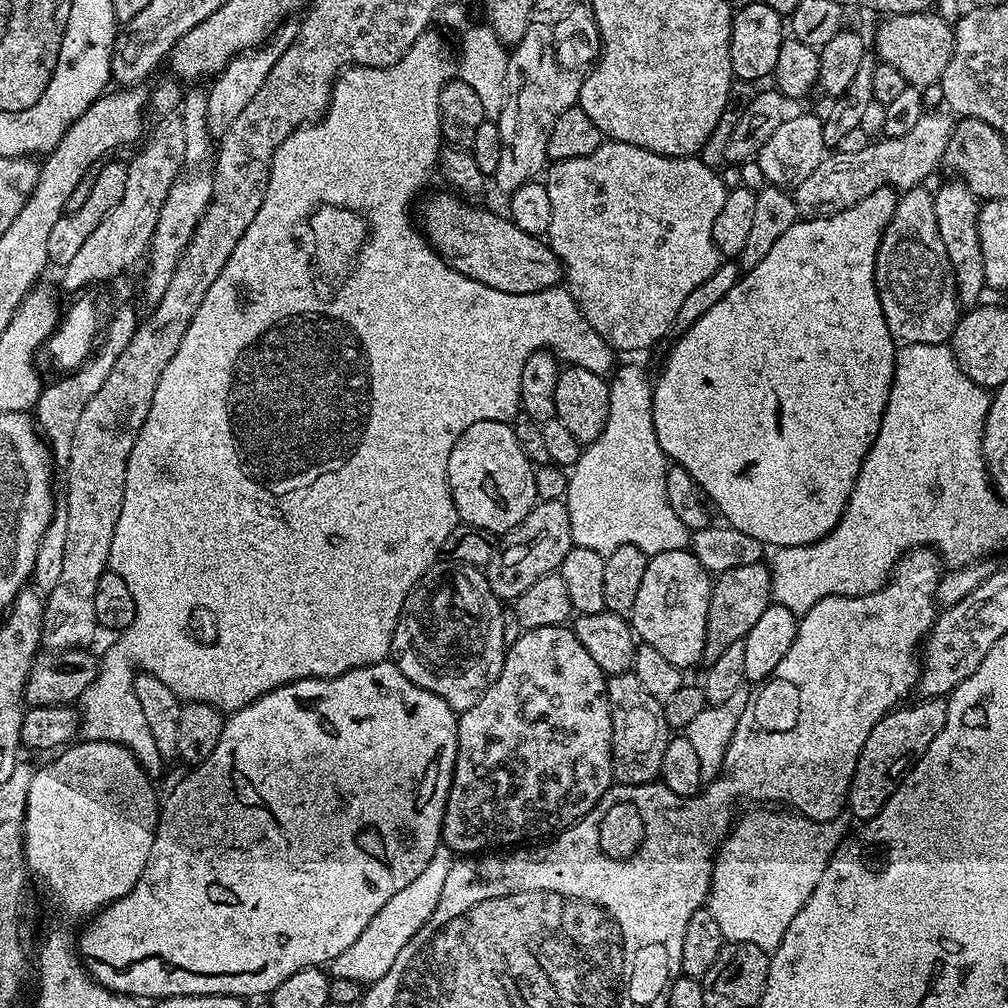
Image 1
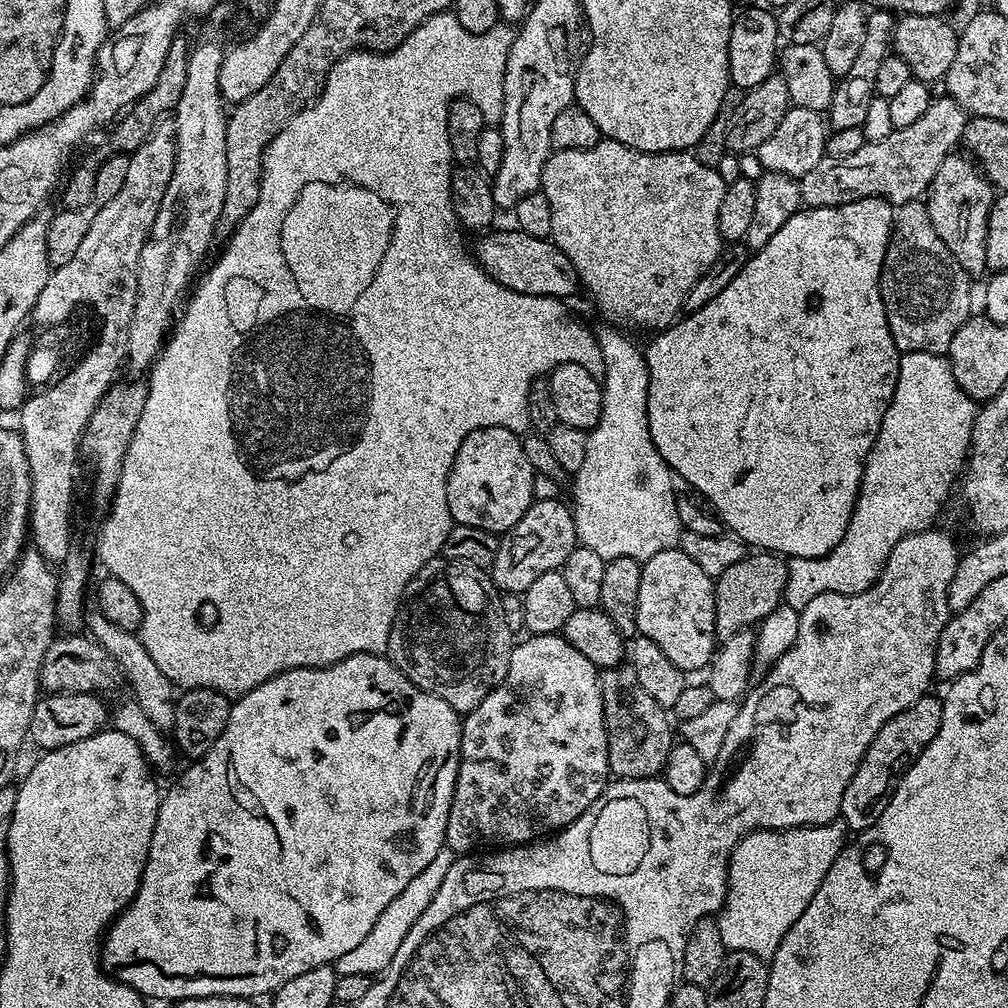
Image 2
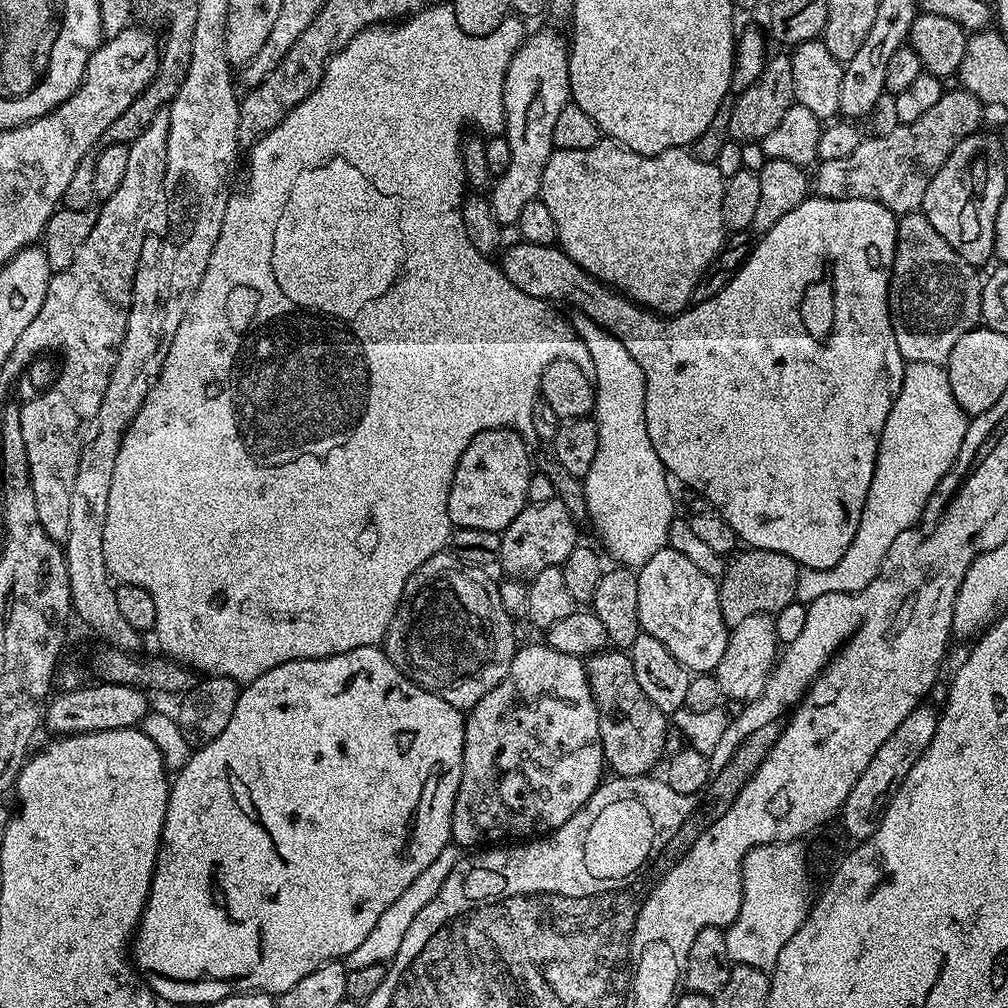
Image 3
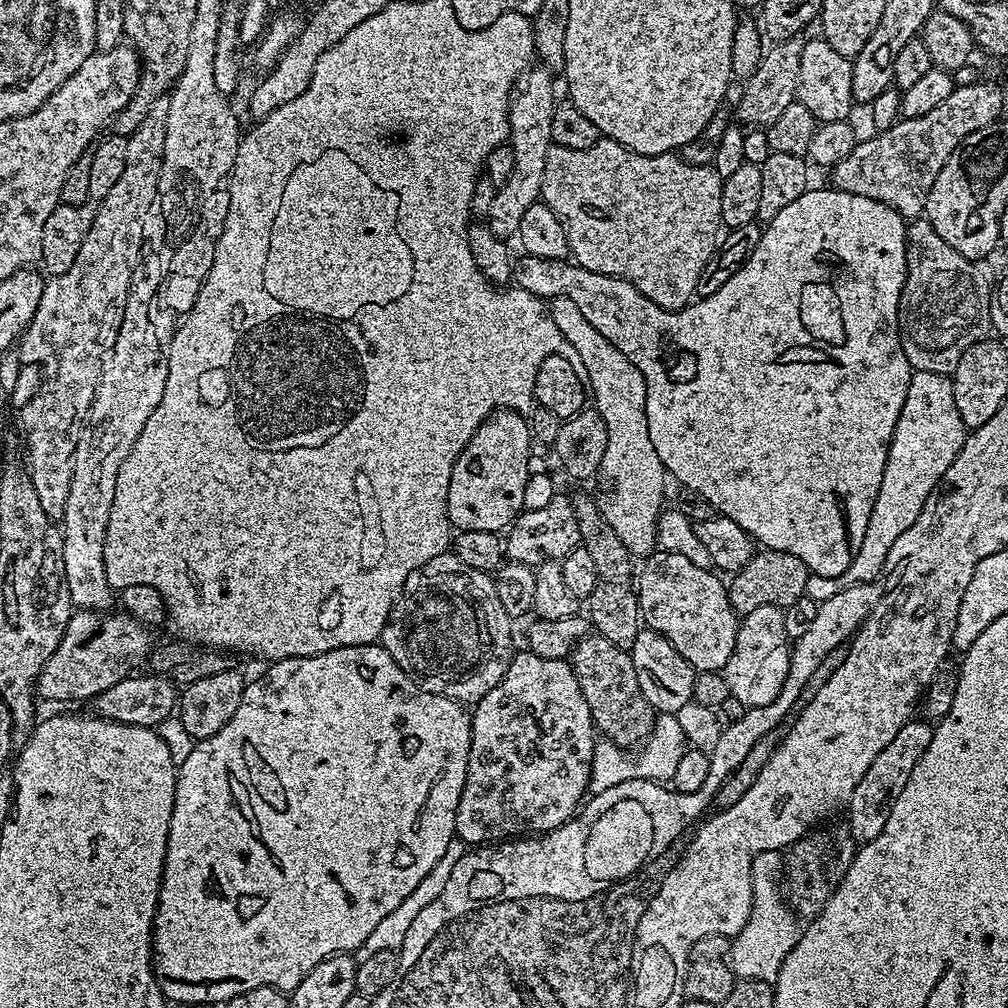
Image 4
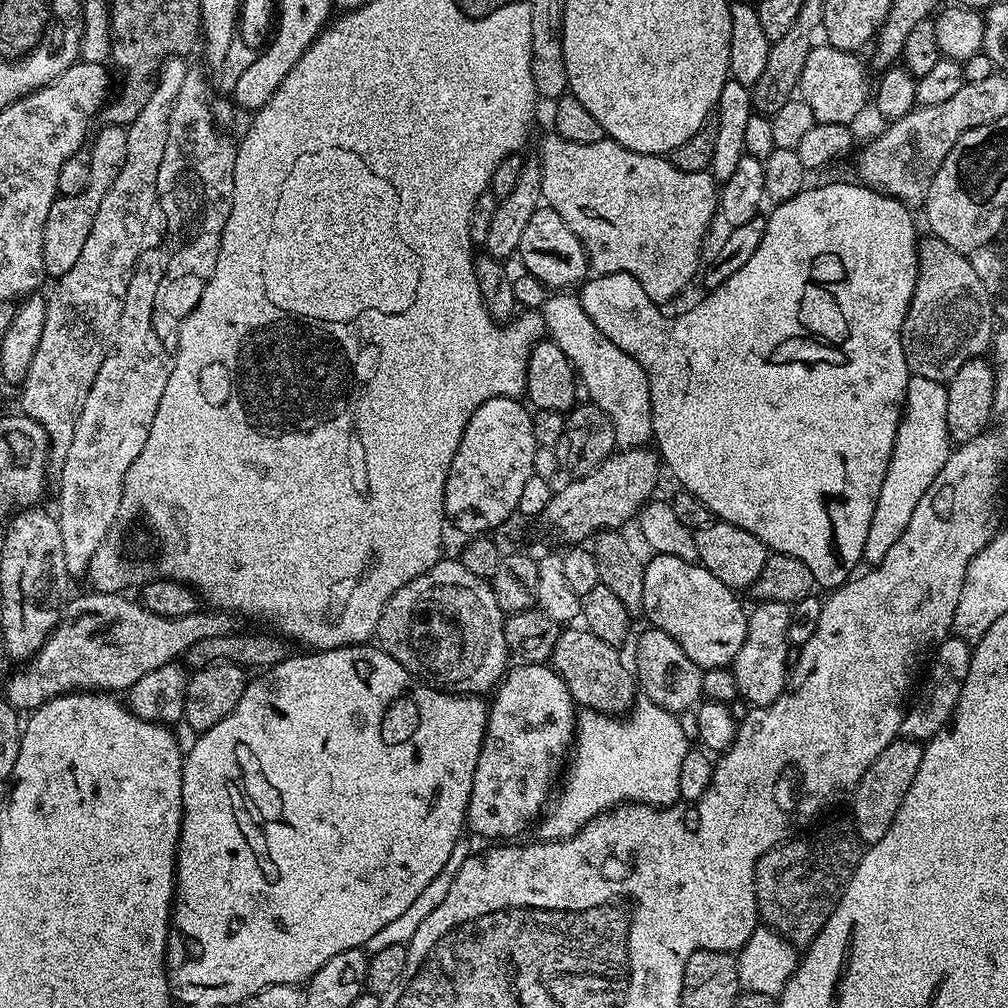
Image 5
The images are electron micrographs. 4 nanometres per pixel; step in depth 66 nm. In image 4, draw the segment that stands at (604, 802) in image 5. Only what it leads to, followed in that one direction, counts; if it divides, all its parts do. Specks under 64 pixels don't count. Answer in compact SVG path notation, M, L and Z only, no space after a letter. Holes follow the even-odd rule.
M675 714L657 715L652 732L635 754L613 744L607 738L601 739L594 750L591 791L593 793L601 792L610 786L618 786L618 782L627 780L671 781L674 769L678 767L678 761L681 760L685 747L684 731L682 726L678 726L678 718ZM636 754L637 756L632 756Z

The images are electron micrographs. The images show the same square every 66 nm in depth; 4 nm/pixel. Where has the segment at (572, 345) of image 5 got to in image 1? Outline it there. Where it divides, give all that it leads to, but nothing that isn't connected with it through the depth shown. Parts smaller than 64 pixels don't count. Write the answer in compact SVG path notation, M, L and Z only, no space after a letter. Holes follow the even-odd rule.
M621 363L615 369L608 385L610 414L602 434L581 451L578 462L568 472L566 503L570 514L570 534L577 548L594 550L599 556L609 556L618 546L638 546L648 557L666 550L685 550L690 544L690 529L678 519L678 514L668 501L666 474L670 461L662 446L658 446L658 434L654 434L652 417L653 381L636 364Z

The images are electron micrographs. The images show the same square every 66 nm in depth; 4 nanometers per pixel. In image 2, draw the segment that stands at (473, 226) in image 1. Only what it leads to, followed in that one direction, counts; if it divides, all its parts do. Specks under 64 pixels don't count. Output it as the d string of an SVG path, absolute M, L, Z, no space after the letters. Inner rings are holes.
M519 230L494 231L481 235L480 245L474 248L475 259L490 278L510 290L531 296L569 298L575 294L576 288L578 292L576 271L570 258L566 258L566 254L562 254L560 247L551 239L539 240Z

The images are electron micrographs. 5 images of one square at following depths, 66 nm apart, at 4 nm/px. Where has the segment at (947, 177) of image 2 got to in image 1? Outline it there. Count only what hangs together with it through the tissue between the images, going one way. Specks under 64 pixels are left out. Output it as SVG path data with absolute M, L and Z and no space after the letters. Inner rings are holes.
M949 179L949 184L944 184L934 192L934 214L938 218L938 234L942 234L942 246L946 246L946 258L950 258L952 273L956 279L956 295L964 306L972 306L983 292L986 292L984 271L982 270L982 246L978 242L978 214L981 201L958 179Z

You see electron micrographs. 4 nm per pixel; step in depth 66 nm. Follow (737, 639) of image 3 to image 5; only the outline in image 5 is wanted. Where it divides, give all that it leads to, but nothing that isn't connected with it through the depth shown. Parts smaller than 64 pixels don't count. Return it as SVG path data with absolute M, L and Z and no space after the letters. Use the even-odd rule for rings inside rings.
M765 600L748 612L746 638L742 650L732 659L731 672L737 680L737 690L741 697L749 700L749 705L765 708L774 703L784 692L784 686L790 679L790 641L788 631L794 623L794 612L789 605L773 600Z

